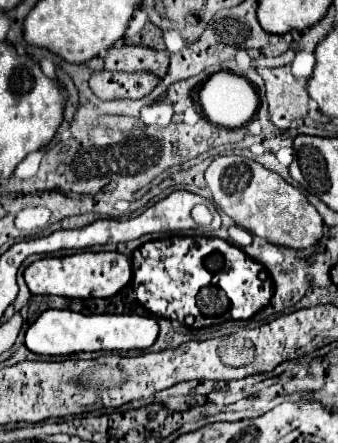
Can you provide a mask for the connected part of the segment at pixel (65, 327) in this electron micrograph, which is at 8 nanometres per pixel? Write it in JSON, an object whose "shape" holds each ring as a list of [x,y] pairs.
{"shape":[[[45,310],[25,334],[25,346],[35,354],[67,356],[75,352],[115,352],[115,350],[145,350],[159,334],[153,318],[137,314],[101,314],[85,316],[71,310]]]}

